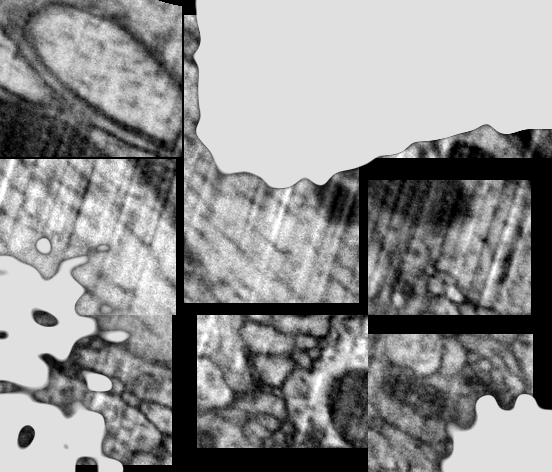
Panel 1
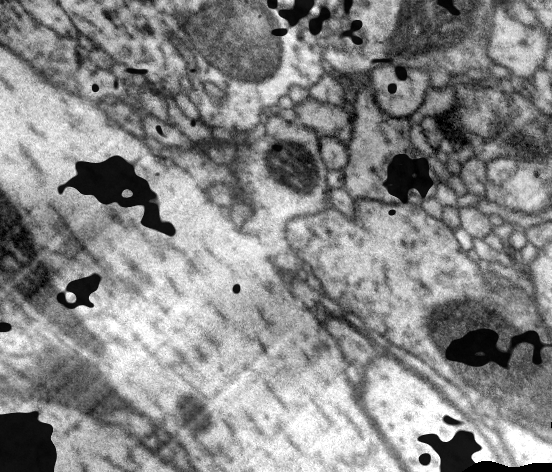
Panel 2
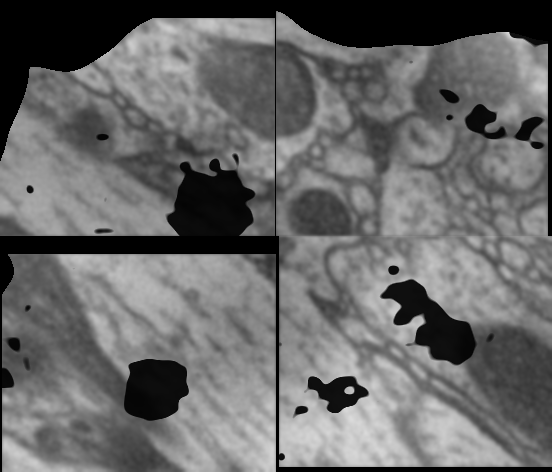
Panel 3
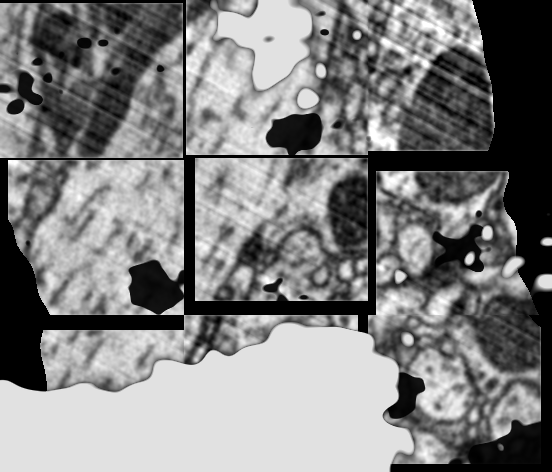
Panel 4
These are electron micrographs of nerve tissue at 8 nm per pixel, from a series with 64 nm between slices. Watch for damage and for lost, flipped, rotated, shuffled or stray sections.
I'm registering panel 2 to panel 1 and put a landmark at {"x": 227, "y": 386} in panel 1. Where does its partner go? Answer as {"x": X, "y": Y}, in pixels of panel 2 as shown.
{"x": 377, "y": 83}

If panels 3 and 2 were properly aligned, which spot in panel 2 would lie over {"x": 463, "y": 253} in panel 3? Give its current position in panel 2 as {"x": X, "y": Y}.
{"x": 423, "y": 221}

